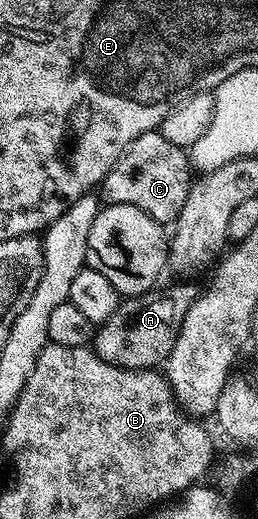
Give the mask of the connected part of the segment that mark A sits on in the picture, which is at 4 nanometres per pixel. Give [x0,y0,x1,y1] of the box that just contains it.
[94,282,198,369]

